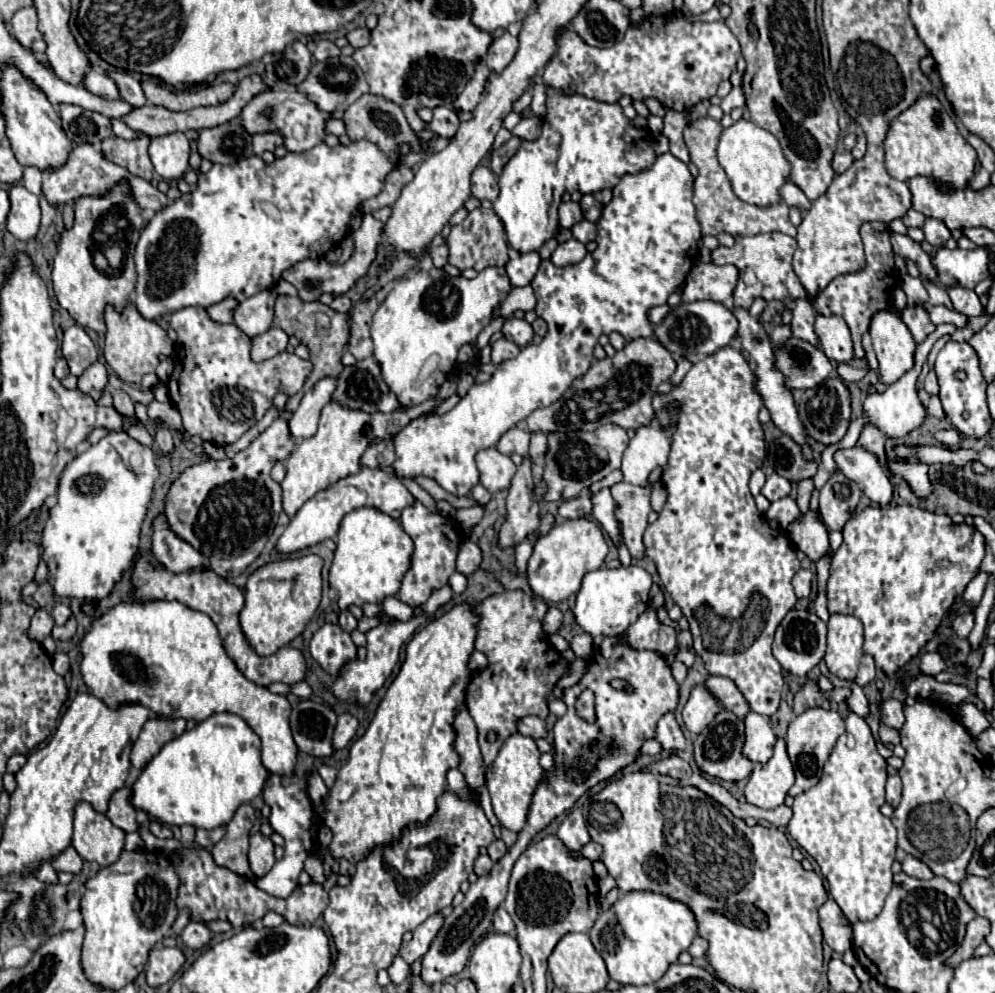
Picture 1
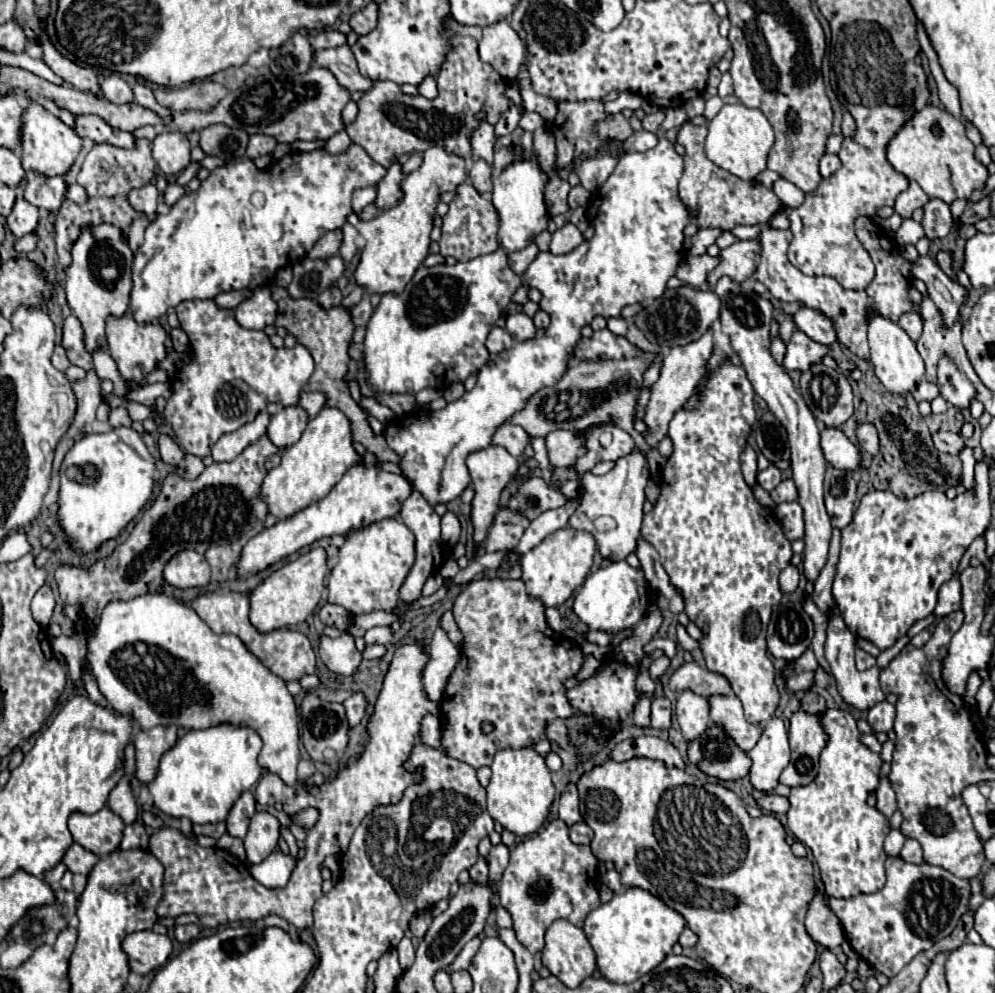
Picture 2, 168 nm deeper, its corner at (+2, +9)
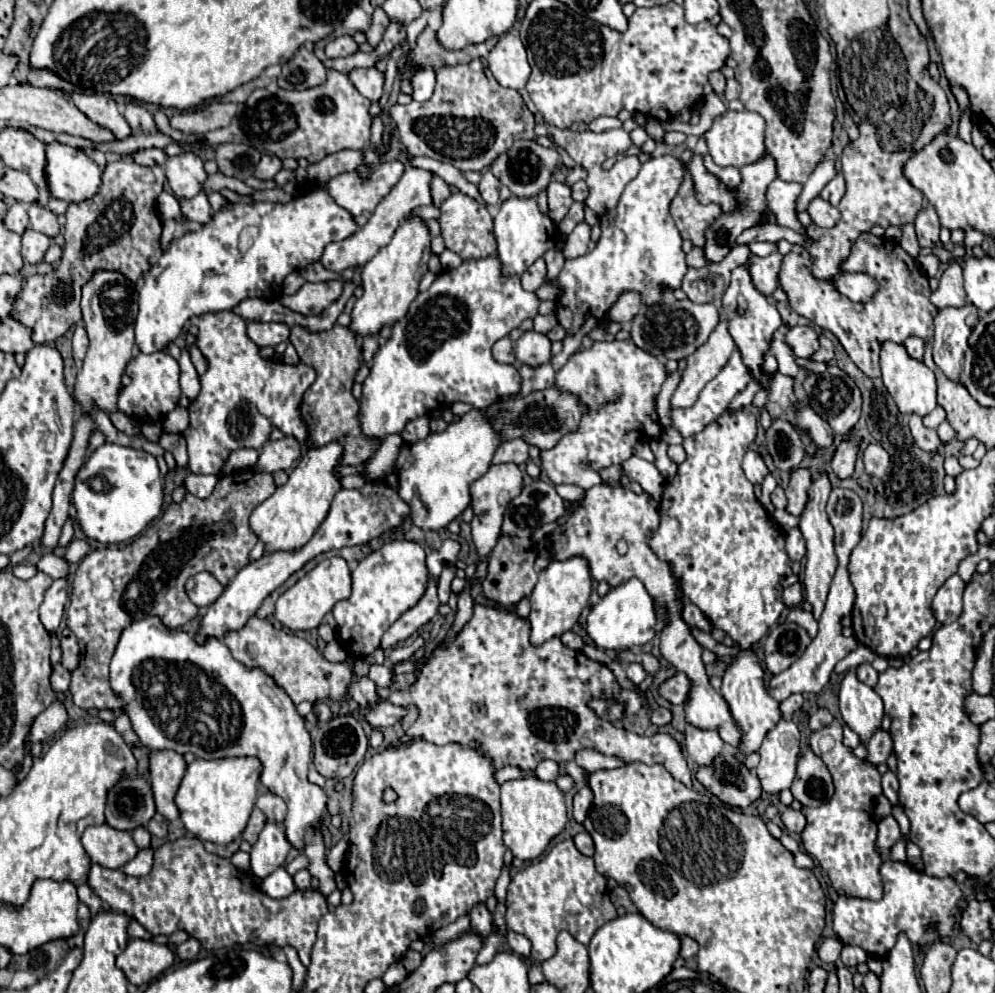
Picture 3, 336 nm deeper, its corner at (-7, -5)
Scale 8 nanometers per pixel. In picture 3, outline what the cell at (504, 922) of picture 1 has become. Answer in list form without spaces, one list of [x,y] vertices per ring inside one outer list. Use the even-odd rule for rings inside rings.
[[[509,931],[509,933],[507,933],[507,943],[511,945],[511,949],[513,949],[517,955],[521,955],[521,957],[525,957],[525,959],[529,957],[531,943],[529,943],[527,937],[523,937],[523,935],[515,933],[515,931]]]

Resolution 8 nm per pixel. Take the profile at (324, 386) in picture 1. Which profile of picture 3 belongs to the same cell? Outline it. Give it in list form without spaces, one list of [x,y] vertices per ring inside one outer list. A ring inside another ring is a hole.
[[[283,437],[279,441],[271,441],[269,445],[265,443],[261,457],[255,465],[257,471],[267,471],[267,473],[275,473],[279,469],[291,469],[297,459],[301,457],[301,441],[297,441],[295,437]]]

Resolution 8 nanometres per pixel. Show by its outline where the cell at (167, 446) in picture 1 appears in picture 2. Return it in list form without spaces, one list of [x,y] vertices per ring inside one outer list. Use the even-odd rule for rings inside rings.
[[[160,435],[158,439],[158,449],[160,449],[160,455],[162,455],[162,461],[172,465],[172,467],[180,467],[180,463],[184,461],[184,451],[176,445],[176,441],[168,435]]]

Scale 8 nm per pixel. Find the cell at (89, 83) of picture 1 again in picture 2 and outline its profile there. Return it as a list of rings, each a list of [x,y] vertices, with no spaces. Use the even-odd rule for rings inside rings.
[[[112,73],[110,77],[104,79],[102,93],[112,103],[132,103],[134,101],[134,93],[132,93],[130,85],[116,73]]]

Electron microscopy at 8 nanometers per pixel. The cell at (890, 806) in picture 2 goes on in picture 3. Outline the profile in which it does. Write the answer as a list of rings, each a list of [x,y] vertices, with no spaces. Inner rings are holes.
[[[893,815],[879,821],[879,851],[883,851],[883,857],[889,857],[889,849],[899,841],[899,825]]]

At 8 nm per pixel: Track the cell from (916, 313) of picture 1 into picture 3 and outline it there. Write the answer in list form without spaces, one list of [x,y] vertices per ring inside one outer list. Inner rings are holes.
[[[907,337],[905,339],[905,349],[907,349],[907,353],[911,355],[911,357],[915,357],[915,359],[923,359],[923,349],[925,349],[925,341],[921,339],[921,337]]]

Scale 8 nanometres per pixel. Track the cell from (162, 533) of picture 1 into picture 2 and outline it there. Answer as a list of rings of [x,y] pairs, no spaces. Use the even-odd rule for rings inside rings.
[[[182,551],[166,565],[164,579],[180,589],[206,587],[210,581],[210,567],[200,553]]]

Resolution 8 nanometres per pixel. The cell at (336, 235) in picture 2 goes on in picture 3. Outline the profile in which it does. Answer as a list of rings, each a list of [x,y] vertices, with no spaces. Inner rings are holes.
[[[417,167],[405,169],[403,177],[397,181],[397,185],[391,189],[391,193],[371,213],[369,223],[365,227],[361,227],[355,235],[347,237],[339,243],[329,243],[325,247],[323,257],[321,257],[321,265],[329,271],[335,271],[335,273],[343,273],[347,267],[357,267],[357,265],[363,267],[375,255],[375,251],[379,251],[381,247],[385,247],[391,241],[391,235],[399,227],[399,223],[403,223],[403,219],[407,219],[407,215],[411,215],[413,209],[423,207],[423,205],[433,205],[433,199],[431,199],[431,193],[429,193],[431,177],[433,175],[425,169],[417,169]]]

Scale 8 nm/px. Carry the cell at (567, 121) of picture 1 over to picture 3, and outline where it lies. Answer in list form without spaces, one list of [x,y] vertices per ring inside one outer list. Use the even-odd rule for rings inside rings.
[[[509,197],[501,203],[501,209],[495,217],[495,237],[497,237],[497,253],[503,263],[503,271],[507,275],[521,275],[527,267],[531,267],[547,249],[553,249],[557,243],[559,229],[557,225],[539,211],[535,197],[519,199]]]

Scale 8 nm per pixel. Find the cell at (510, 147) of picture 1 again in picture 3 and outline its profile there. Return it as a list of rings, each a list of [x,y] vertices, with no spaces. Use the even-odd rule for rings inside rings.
[[[515,141],[511,149],[501,153],[493,163],[493,175],[511,189],[517,197],[531,197],[537,195],[541,189],[545,189],[553,177],[553,169],[559,163],[559,153],[555,149],[541,147],[535,141]]]

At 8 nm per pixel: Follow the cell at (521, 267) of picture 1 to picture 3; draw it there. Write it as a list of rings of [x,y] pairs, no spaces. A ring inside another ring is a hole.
[[[537,259],[523,275],[521,275],[521,285],[525,291],[535,291],[537,287],[541,287],[545,283],[545,275],[547,275],[547,269],[545,269],[545,261],[543,259]]]

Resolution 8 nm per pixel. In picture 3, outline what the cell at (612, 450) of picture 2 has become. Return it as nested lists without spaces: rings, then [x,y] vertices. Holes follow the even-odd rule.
[[[631,455],[627,461],[621,463],[621,467],[623,467],[623,473],[629,479],[637,481],[643,487],[643,491],[647,491],[655,501],[661,501],[666,481],[653,463],[645,461],[645,459],[637,457],[637,455]]]

